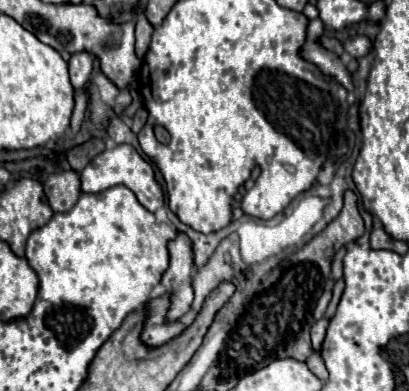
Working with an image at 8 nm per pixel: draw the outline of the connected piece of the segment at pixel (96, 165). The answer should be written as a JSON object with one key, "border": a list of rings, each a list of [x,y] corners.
{"border":[[[116,144],[110,150],[100,152],[82,172],[80,172],[80,182],[82,182],[82,192],[88,194],[98,194],[104,192],[108,188],[114,188],[116,184],[124,184],[126,188],[130,188],[138,202],[150,210],[156,212],[158,208],[164,206],[164,194],[162,188],[158,186],[158,182],[154,180],[154,168],[150,162],[146,162],[144,158],[140,158],[140,154],[130,146],[130,144]]]}

